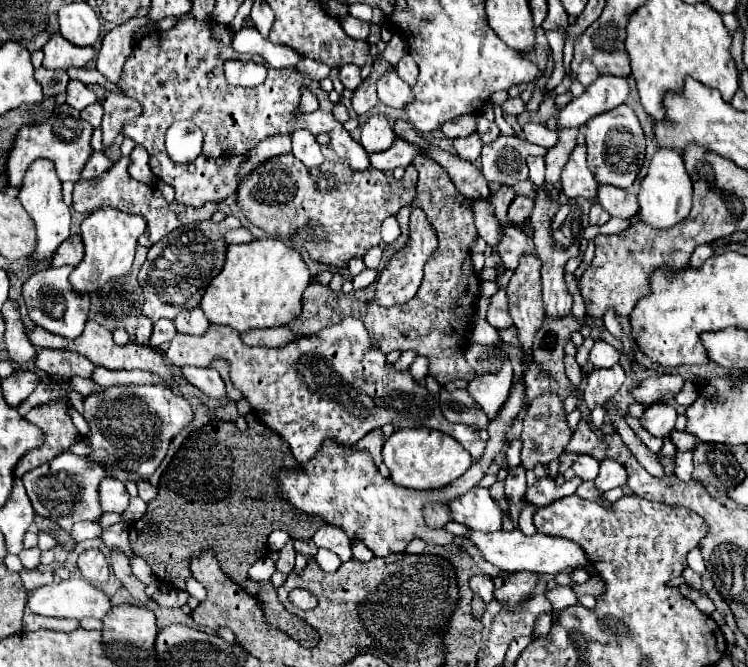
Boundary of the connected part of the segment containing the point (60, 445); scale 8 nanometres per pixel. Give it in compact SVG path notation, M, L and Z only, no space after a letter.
M48 403L40 405L24 415L30 423L34 423L40 431L44 431L44 443L38 449L28 451L20 463L16 465L16 477L22 477L32 467L38 467L40 463L46 463L48 459L54 459L60 451L74 445L78 439L78 431L68 417L64 403Z

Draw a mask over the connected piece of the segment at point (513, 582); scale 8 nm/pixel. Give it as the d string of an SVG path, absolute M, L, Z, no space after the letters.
M520 571L520 573L510 575L504 581L504 585L494 591L494 597L502 605L508 605L510 609L514 609L514 607L518 607L518 603L522 599L526 599L530 595L530 591L534 589L534 585L536 585L536 575L532 575L528 571Z

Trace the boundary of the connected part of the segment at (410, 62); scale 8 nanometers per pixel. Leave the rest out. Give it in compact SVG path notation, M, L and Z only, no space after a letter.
M408 53L400 59L400 63L396 65L396 71L398 71L398 75L400 75L408 85L414 85L416 79L418 79L418 67L416 67L414 59L412 59Z

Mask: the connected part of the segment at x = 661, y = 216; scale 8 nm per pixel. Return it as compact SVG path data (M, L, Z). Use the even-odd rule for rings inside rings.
M658 151L654 153L648 173L640 183L640 193L638 193L638 201L640 201L640 221L652 225L652 227L674 227L676 223L680 223L682 219L688 217L690 207L692 207L692 181L686 173L682 155L676 151Z

